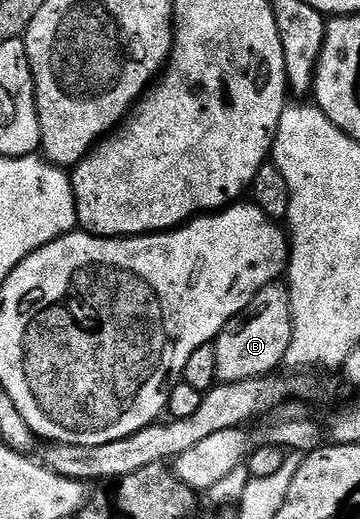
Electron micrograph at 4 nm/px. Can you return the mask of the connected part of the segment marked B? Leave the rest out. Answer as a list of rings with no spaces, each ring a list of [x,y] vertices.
[[[276,282],[262,288],[245,306],[240,316],[235,316],[215,337],[217,350],[217,381],[220,384],[241,382],[258,376],[270,376],[275,367],[283,364],[293,338],[293,318],[291,303],[286,287]]]

